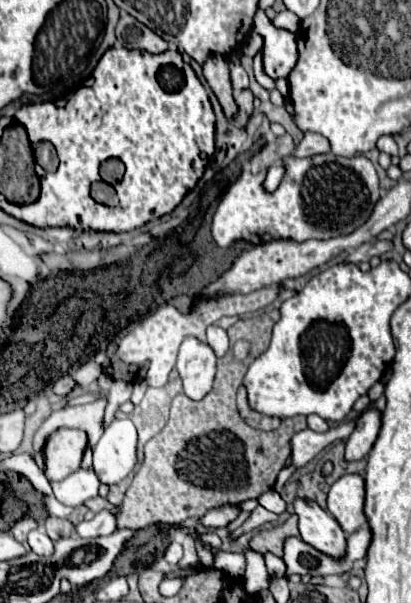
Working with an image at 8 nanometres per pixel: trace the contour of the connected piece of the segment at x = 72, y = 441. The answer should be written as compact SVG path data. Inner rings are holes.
M71 428L55 430L43 446L45 476L51 482L57 482L73 474L81 466L85 448L87 448L87 434L83 430L71 430Z

